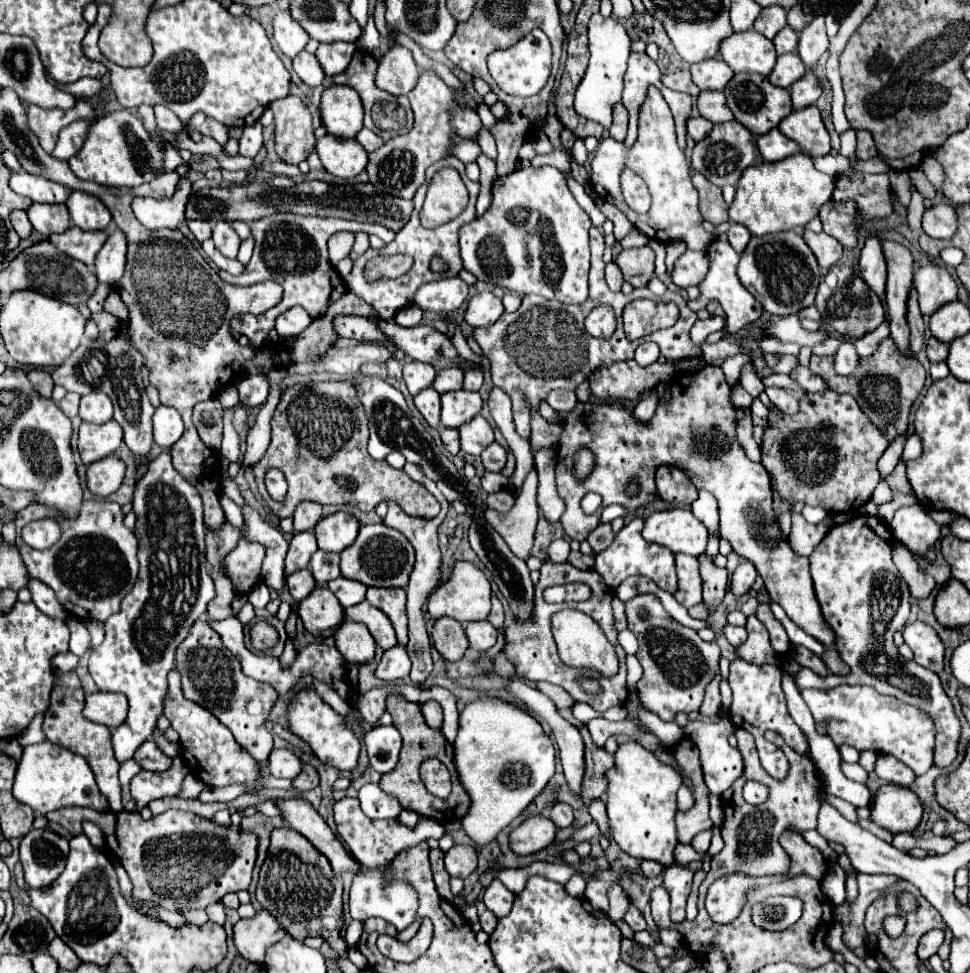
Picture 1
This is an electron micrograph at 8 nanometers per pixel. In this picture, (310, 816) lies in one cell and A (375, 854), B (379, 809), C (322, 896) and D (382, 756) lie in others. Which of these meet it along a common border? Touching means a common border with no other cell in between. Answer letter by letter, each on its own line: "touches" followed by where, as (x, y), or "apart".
A: touches (348, 851)
B: apart
C: touches (314, 848)
D: apart

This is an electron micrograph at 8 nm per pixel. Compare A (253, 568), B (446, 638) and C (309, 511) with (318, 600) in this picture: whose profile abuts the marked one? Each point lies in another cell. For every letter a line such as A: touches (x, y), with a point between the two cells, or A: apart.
A: apart
B: apart
C: apart

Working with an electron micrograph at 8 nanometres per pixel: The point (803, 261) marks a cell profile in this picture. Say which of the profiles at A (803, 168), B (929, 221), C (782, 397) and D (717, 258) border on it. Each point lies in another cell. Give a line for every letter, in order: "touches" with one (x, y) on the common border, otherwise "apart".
A: touches (775, 231)
B: apart
C: apart
D: touches (744, 286)

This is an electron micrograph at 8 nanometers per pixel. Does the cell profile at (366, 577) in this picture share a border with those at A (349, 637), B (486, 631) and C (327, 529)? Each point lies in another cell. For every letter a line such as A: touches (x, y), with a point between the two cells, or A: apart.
A: apart
B: apart
C: touches (353, 540)

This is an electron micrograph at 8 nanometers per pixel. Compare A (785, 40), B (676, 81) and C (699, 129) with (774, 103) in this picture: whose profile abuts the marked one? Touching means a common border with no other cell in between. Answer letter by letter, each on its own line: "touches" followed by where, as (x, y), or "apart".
A: apart
B: apart
C: apart

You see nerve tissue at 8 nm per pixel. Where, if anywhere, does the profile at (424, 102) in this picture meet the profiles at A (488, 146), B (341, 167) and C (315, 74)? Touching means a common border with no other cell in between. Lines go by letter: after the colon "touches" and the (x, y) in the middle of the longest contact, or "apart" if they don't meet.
A: touches (478, 133)
B: touches (367, 161)
C: apart

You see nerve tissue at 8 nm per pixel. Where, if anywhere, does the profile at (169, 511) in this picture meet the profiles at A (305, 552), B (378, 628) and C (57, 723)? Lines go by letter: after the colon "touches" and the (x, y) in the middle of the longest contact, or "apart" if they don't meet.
A: apart
B: apart
C: touches (113, 749)

